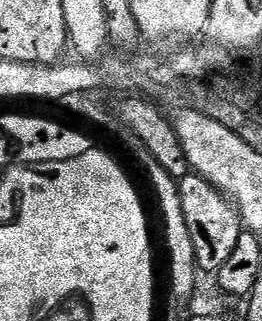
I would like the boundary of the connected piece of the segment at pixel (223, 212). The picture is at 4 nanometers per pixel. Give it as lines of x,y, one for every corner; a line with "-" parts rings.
197,174
179,177
178,180
183,213
186,216
190,234
194,242
196,263
209,274
219,272
222,262
234,254
242,231
240,215
235,204
214,187
208,180

